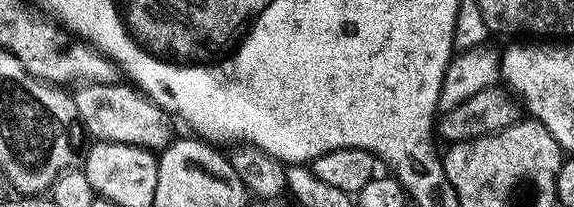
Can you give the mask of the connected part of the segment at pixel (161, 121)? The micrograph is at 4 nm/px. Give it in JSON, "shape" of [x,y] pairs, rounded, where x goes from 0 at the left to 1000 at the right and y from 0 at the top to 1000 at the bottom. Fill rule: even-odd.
{"shape":[[[195,406],[192,415],[145,415],[129,440],[131,546],[136,585],[174,686],[209,686],[244,705],[265,734],[282,734],[301,681],[300,556],[265,493],[247,435],[233,411]]]}

